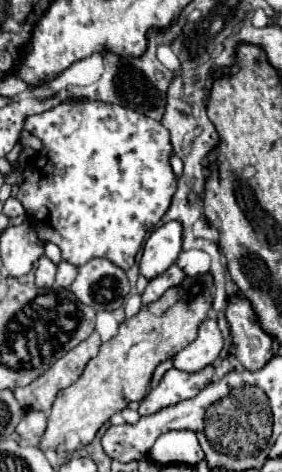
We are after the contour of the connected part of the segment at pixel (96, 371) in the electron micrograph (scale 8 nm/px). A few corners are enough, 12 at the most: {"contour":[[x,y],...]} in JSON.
{"contour":[[210,272],[124,320],[58,392],[40,448],[68,452],[198,336]]}

